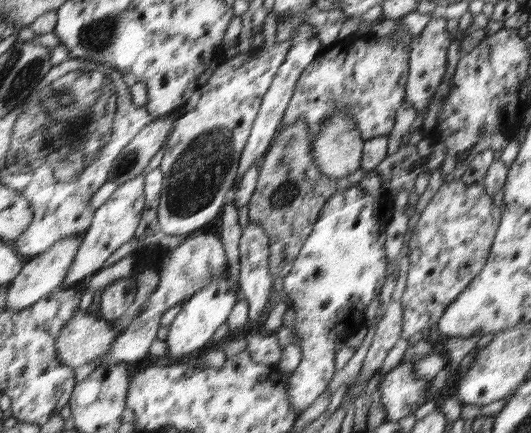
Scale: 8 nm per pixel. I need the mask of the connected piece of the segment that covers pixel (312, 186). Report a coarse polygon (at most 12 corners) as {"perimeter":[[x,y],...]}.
{"perimeter":[[308,123],[274,135],[247,205],[274,279],[300,253],[337,179]]}

